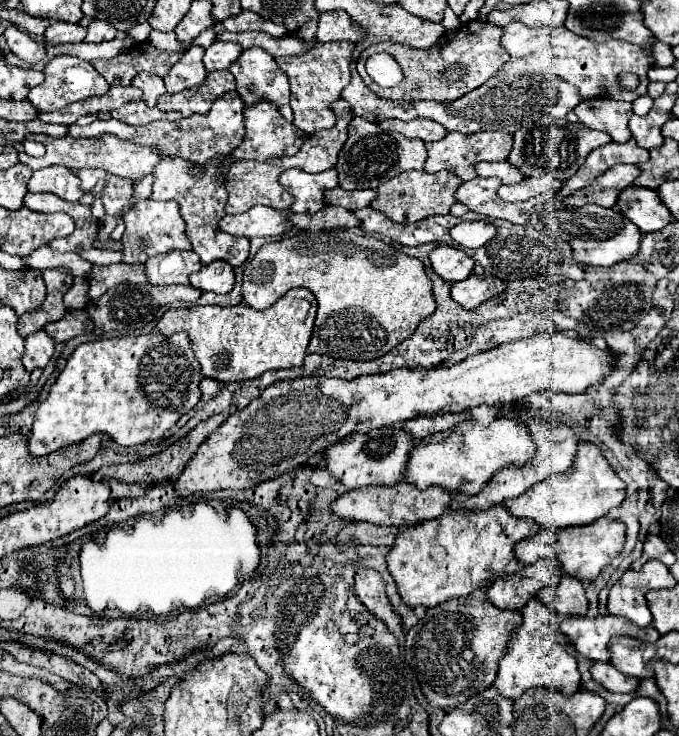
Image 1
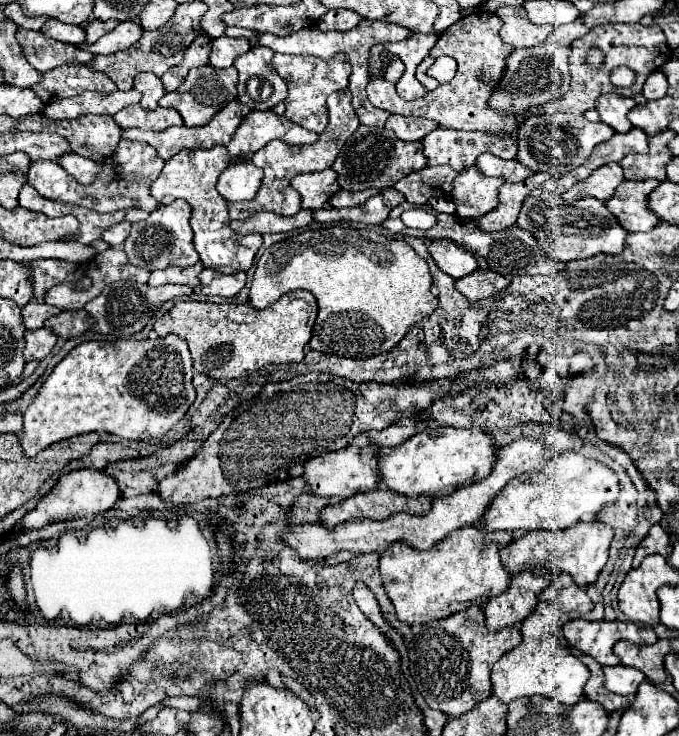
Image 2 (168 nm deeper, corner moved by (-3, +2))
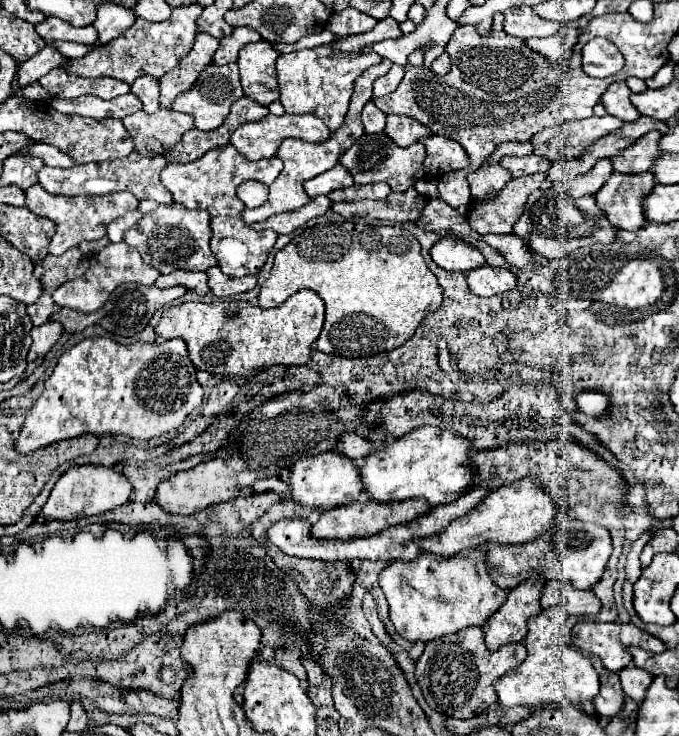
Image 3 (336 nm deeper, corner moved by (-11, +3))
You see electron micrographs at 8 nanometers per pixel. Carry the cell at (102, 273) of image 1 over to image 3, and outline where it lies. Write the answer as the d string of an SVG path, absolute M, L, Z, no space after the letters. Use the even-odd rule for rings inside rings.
M109 242L101 252L97 252L93 258L91 258L91 266L89 270L81 276L81 278L75 278L71 282L65 282L63 286L59 286L55 292L53 292L53 300L59 304L59 306L65 306L65 308L71 308L71 310L81 310L81 312L95 312L99 308L103 308L103 304L107 302L109 294L125 284L125 282L137 282L137 284L153 284L157 280L159 272L151 266L147 266L143 262L143 258L139 256L137 250L131 250L131 246L127 246L125 242L119 242L119 244L113 244Z

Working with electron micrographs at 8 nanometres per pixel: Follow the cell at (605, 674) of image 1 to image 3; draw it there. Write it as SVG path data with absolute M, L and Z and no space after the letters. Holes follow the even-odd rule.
M627 666L625 670L619 672L619 676L621 676L621 686L625 694L633 698L637 704L641 704L649 684L653 682L653 676L647 670L641 670L637 666Z

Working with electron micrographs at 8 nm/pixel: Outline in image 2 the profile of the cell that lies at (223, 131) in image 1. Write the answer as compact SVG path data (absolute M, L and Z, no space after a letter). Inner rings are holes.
M233 99L231 103L227 103L221 111L217 111L211 121L203 127L187 127L187 125L181 125L181 127L169 127L167 131L143 131L143 129L137 129L137 127L129 127L129 129L123 129L121 131L121 139L131 139L131 141L143 141L143 143L149 143L151 147L157 149L157 155L161 159L171 159L175 153L179 153L181 149L211 149L213 145L227 145L233 137L233 131L241 125L243 117L249 113L251 109L247 105L243 105L239 99Z

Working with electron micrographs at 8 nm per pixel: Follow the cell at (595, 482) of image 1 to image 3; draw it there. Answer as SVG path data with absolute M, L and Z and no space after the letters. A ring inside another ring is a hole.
M523 478L497 488L479 506L475 506L471 514L455 518L455 522L451 522L451 526L447 526L443 534L435 534L435 538L423 538L423 542L419 544L423 546L425 552L437 556L455 556L465 548L477 548L489 542L525 544L547 532L555 524L557 512L559 508L555 500L547 492L543 492L533 478Z

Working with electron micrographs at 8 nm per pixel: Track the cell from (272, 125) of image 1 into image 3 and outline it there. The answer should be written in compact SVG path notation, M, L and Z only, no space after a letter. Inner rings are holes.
M283 114L283 116L265 116L263 120L259 122L247 122L243 126L239 126L233 134L231 134L231 144L243 152L249 160L261 160L261 158L271 158L275 156L277 148L281 146L281 142L285 138L301 138L301 140L307 140L307 142L325 142L329 138L329 128L319 120L315 118L313 114Z

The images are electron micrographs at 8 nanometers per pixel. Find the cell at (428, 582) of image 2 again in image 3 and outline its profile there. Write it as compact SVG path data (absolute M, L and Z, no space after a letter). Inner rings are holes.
M469 548L459 552L457 556L445 558L435 554L419 554L415 562L391 562L381 574L379 574L379 586L383 588L387 602L389 602L389 620L395 626L397 634L403 636L409 642L431 642L447 634L455 634L459 630L465 630L467 626L483 626L493 612L499 610L499 606L505 602L507 592L493 584L493 580L487 574L485 568L485 552L481 548Z

